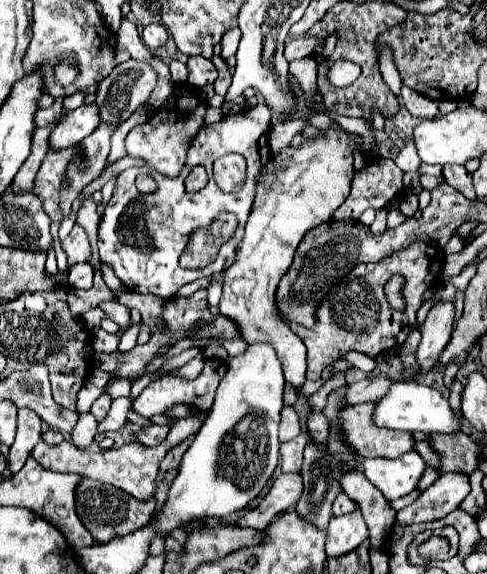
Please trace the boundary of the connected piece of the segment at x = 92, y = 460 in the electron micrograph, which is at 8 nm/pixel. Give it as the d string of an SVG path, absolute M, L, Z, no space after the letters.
M188 416L178 420L172 428L168 438L156 446L156 448L146 448L140 446L140 442L130 442L124 444L122 448L112 448L112 450L98 450L98 452L88 452L88 450L78 450L74 448L70 442L62 442L56 446L46 444L44 440L40 440L34 448L32 448L32 458L44 466L46 470L52 472L72 472L78 474L82 478L92 478L92 480L100 480L106 484L112 484L128 494L132 494L138 500L146 500L152 498L154 490L156 490L156 474L158 474L158 466L160 460L166 456L166 452L170 448L174 448L178 442L182 442L184 438L188 438L192 432L198 432L202 426L202 420L198 416Z

